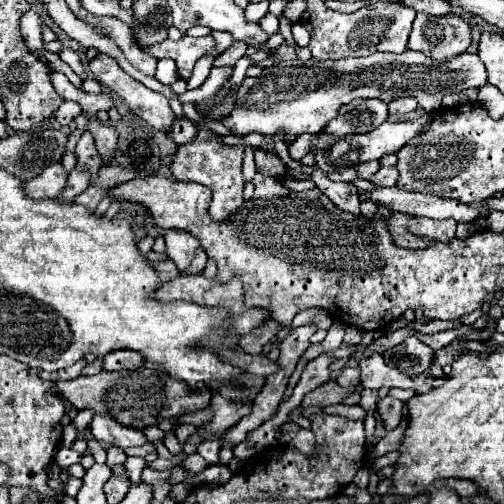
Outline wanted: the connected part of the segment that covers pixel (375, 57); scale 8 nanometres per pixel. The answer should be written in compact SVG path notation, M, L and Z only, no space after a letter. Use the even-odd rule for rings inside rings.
M406 50L402 54L374 52L366 58L342 58L318 62L310 60L282 60L262 70L260 78L246 78L236 92L236 106L222 124L240 136L258 132L274 136L280 130L294 130L294 134L316 134L322 130L340 110L342 104L354 98L380 98L392 102L394 98L414 96L426 112L440 108L440 100L448 92L462 92L468 88L482 88L488 82L486 68L478 54L460 54L450 60L434 60L422 52ZM270 74L296 74L296 86L276 82Z

